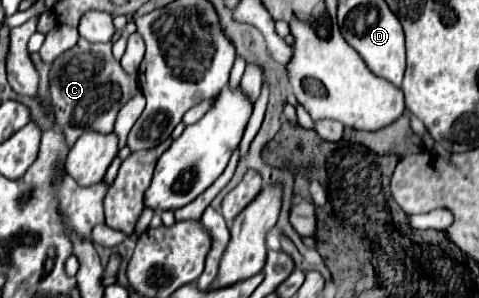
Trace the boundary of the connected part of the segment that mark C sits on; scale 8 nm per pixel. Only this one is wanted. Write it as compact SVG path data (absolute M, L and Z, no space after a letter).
M78 39L76 47L64 51L58 59L52 61L50 71L50 103L54 109L56 125L62 129L66 143L72 147L80 135L86 131L110 133L114 121L124 103L140 93L138 79L124 73L120 63L112 57L112 43L88 43Z

